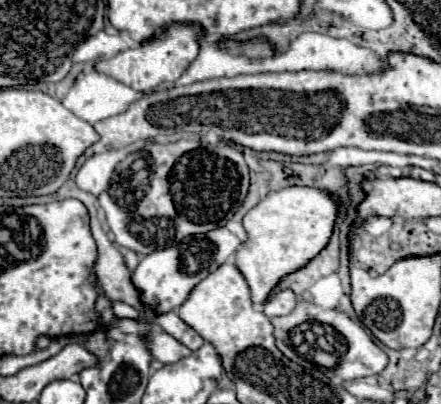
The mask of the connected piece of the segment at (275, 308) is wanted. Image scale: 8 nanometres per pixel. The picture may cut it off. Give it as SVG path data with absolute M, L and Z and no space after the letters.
M292 290L276 292L274 296L270 296L270 298L264 302L264 314L266 314L268 318L284 316L284 314L290 314L290 310L294 310L294 306L296 306L296 298L294 298Z

